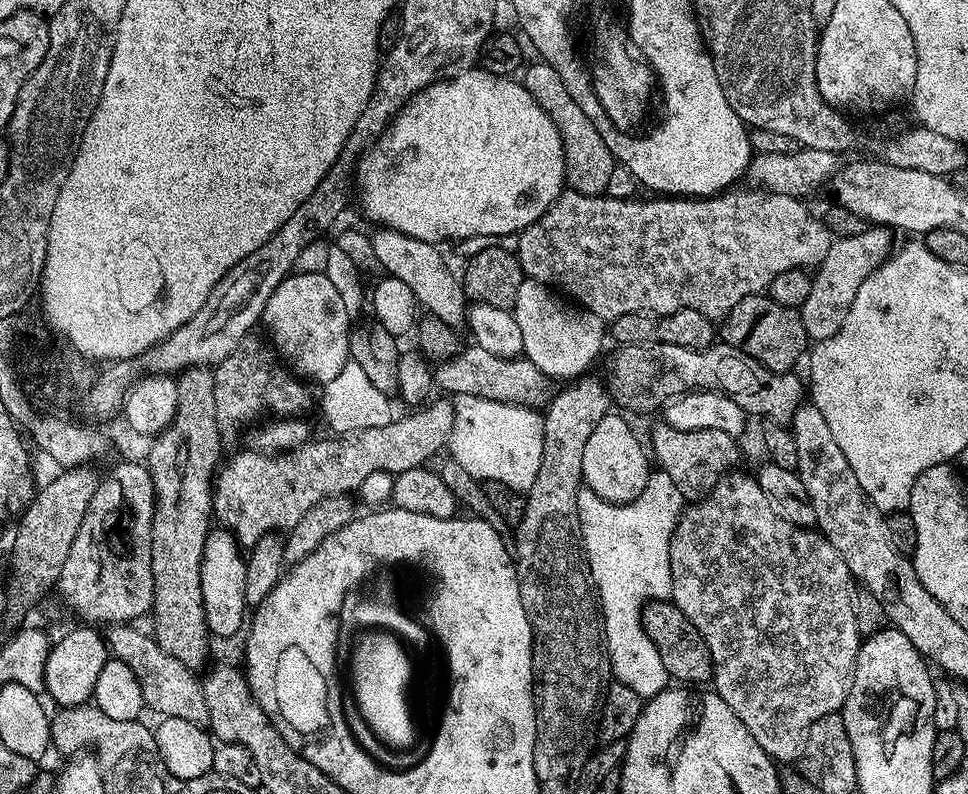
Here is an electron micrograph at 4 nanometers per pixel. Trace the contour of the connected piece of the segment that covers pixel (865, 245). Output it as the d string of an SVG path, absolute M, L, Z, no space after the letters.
M868 226L865 229L865 232L856 232L841 240L840 237L833 239L826 258L819 261L815 269L809 293L798 309L799 314L810 314L818 306L818 302L822 302L822 308L832 308L840 302L847 302L849 305L858 292L858 286L862 286L862 282L866 282L866 278L870 278L870 274L874 274L874 270L878 270L878 266L888 259L894 248L893 233L883 226Z

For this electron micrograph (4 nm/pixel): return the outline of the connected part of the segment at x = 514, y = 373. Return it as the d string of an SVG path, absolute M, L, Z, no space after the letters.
M469 346L435 369L434 384L437 389L441 388L444 391L441 393L449 397L470 394L474 398L486 398L490 402L516 404L519 408L536 410L541 407L540 403L541 405L545 403L543 384L545 381L532 380L532 376L534 377L534 369L526 358L507 360L498 358L496 354L490 354L488 350Z

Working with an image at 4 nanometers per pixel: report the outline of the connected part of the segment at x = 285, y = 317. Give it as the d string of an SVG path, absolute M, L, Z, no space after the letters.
M323 272L288 275L274 290L274 294L270 294L264 307L262 324L268 327L276 343L275 351L282 357L283 363L305 381L317 380L320 386L328 384L350 359L350 317L346 314L346 306L342 306L338 290L334 290L334 282L330 282Z

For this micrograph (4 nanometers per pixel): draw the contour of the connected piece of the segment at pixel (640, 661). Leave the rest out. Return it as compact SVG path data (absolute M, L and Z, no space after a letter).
M640 497L638 500L630 500L626 504L608 504L602 508L601 504L598 504L598 512L596 514L578 514L578 536L582 541L582 552L586 557L586 568L590 573L591 583L594 585L595 595L598 597L598 612L602 617L602 640L606 645L606 660L612 663L612 672L617 676L619 683L623 685L627 691L631 692L634 696L641 698L651 698L657 696L659 692L665 691L669 687L670 677L668 675L668 669L666 663L662 658L658 658L657 641L653 639L651 635L646 631L643 624L640 623L640 612L644 608L645 604L649 600L657 598L664 598L669 595L670 588L667 583L662 586L658 586L658 582L666 582L665 577L661 575L660 571L665 567L666 558L658 558L658 556L650 556L650 508L651 505L648 502L647 497Z

